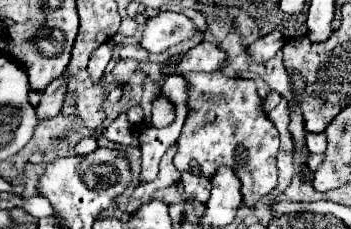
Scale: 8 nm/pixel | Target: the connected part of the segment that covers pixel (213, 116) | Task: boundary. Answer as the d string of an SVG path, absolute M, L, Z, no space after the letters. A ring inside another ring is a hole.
M185 72L183 78L189 86L189 112L177 140L177 154L173 160L175 168L179 172L191 170L191 164L197 162L201 174L211 178L217 168L225 164L237 172L243 184L243 202L249 206L255 204L277 184L275 156L279 148L279 134L261 110L261 98L257 96L255 82L205 72Z

